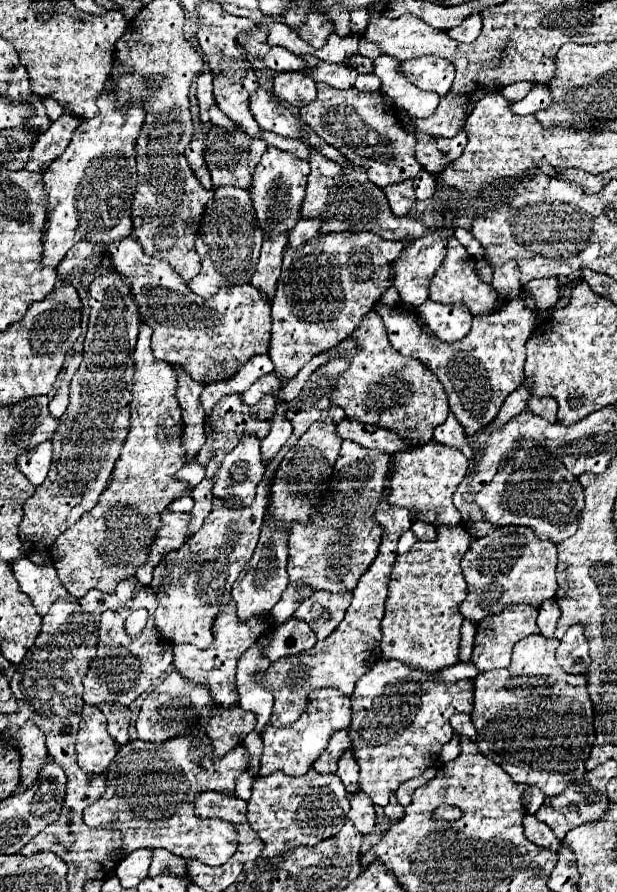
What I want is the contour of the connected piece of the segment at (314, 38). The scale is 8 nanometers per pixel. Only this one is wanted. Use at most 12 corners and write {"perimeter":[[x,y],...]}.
{"perimeter":[[312,1],[304,25],[294,27],[300,39],[320,47],[334,33],[324,9]]}

